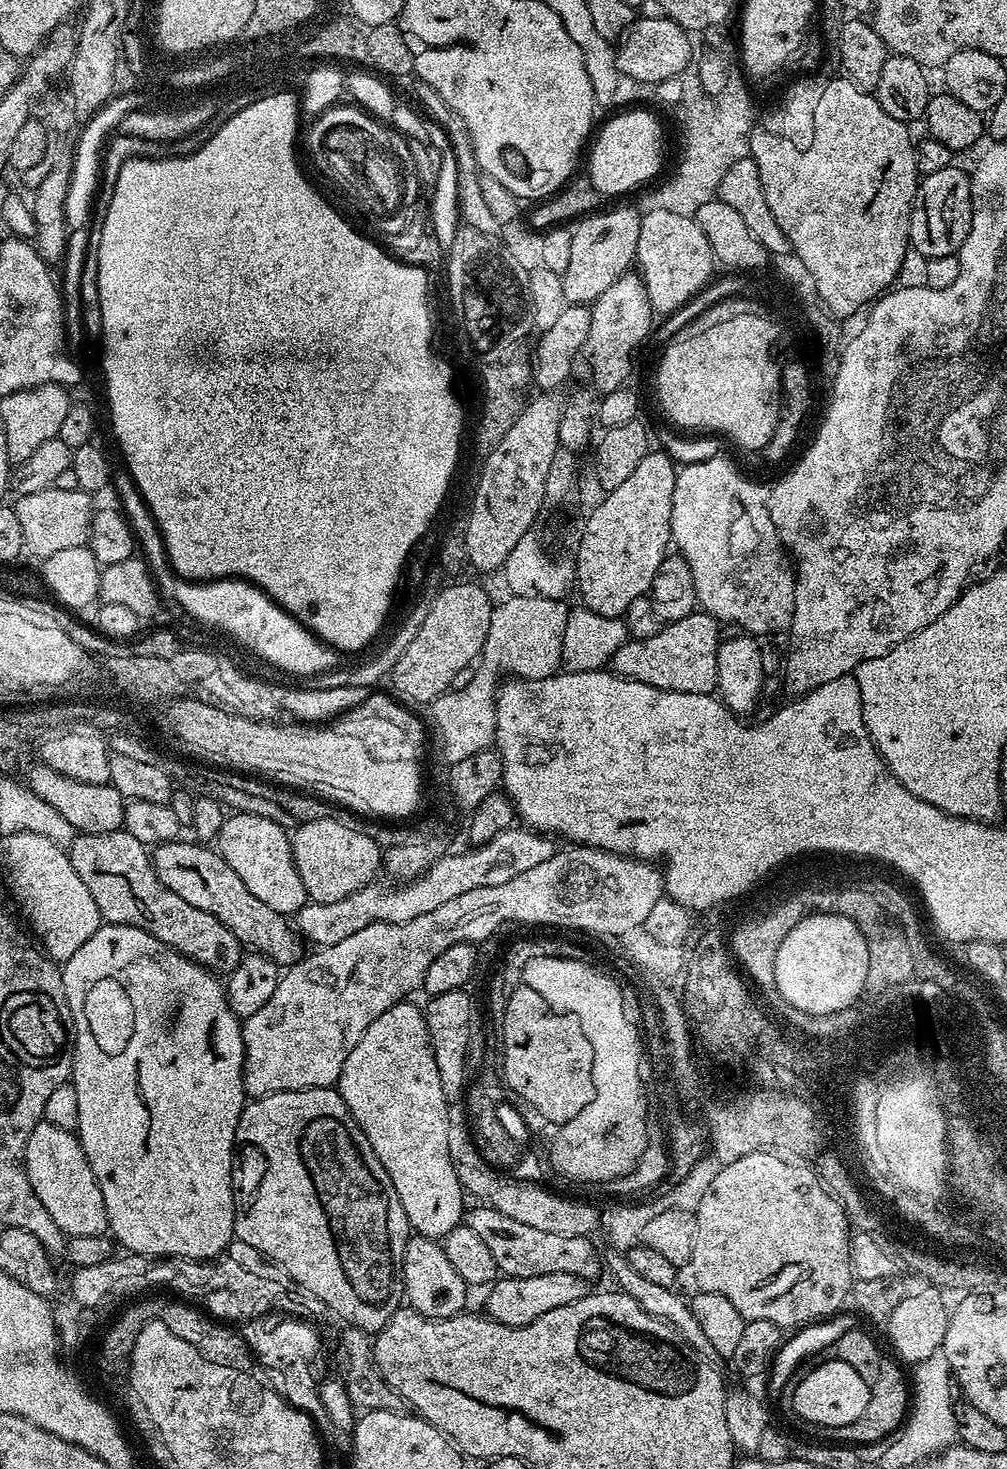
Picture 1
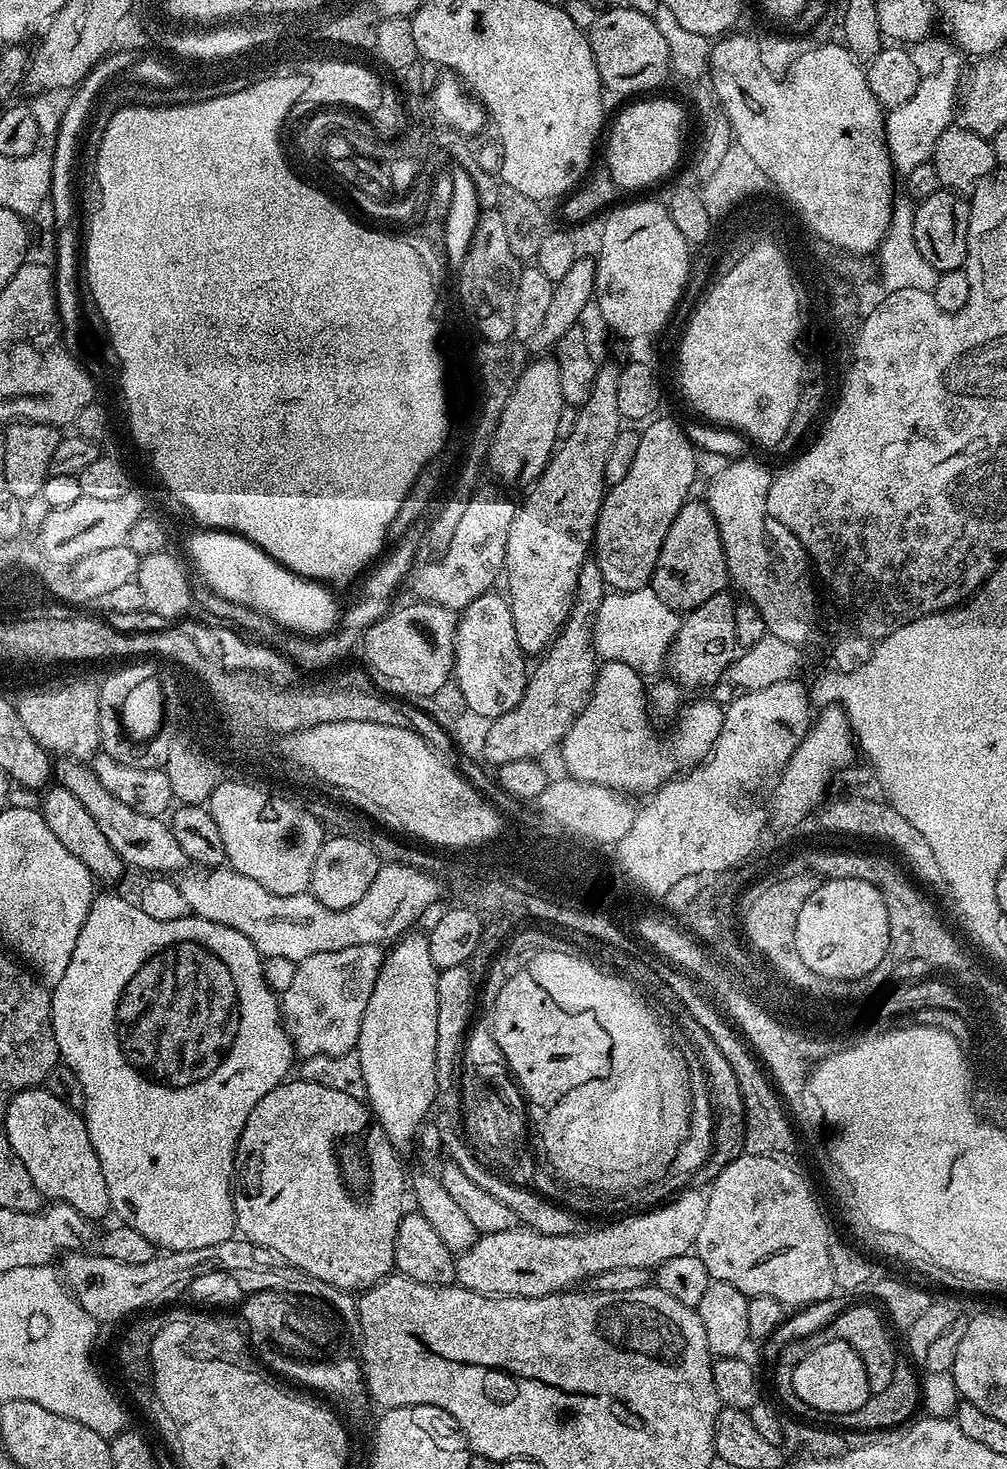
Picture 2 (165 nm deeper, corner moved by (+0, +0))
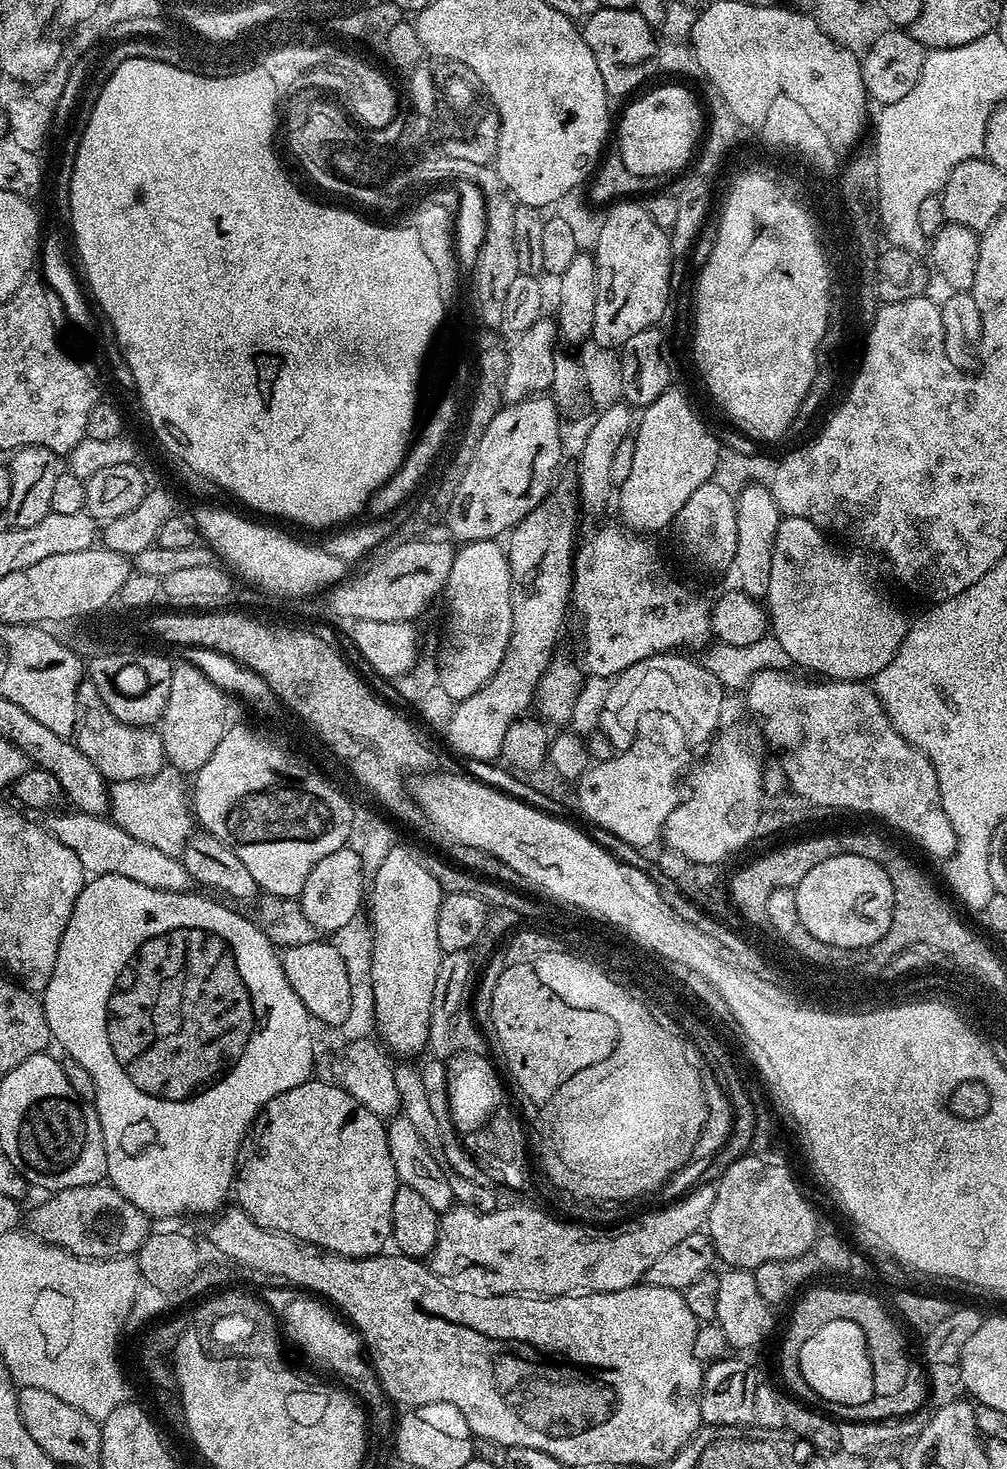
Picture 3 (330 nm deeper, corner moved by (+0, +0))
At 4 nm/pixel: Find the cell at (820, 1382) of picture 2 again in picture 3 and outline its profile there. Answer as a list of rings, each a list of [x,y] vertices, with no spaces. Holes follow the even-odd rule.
[[[839,1320],[829,1322],[826,1326],[820,1327],[815,1335],[806,1338],[802,1342],[798,1354],[802,1378],[810,1384],[811,1389],[828,1402],[841,1403],[842,1406],[857,1406],[862,1402],[870,1400],[874,1394],[874,1370],[872,1369],[872,1359],[868,1353],[868,1343],[862,1334],[862,1330],[854,1322]]]

